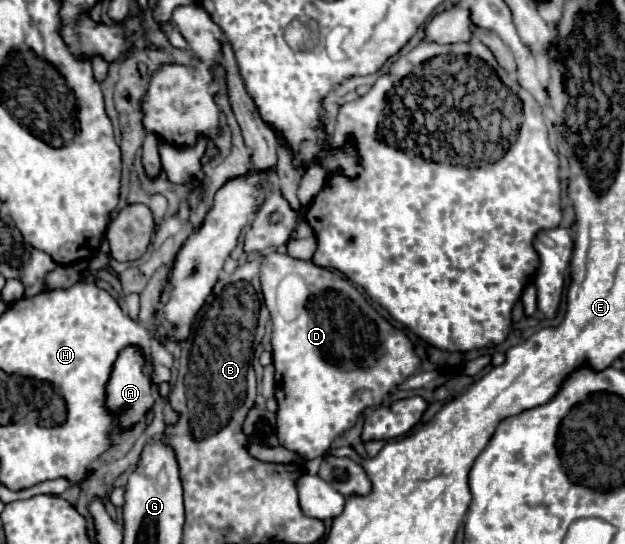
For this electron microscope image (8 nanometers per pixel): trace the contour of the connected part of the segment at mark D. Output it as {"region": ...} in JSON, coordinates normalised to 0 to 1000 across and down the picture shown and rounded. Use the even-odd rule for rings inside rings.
{"region":[[[435,465],[419,480],[416,517],[422,553],[435,583],[445,807],[451,822],[474,829],[483,844],[496,847],[518,836],[541,800],[563,789],[586,748],[608,744],[624,715],[662,689],[672,675],[672,660],[662,649],[662,634],[653,616],[598,572],[554,509],[547,513],[528,494],[506,491],[499,480]],[[464,502],[480,506],[502,546],[502,553],[493,553],[499,557],[499,564],[493,564],[499,572],[490,572],[486,586],[474,583],[461,590],[445,583],[442,531]]]}

